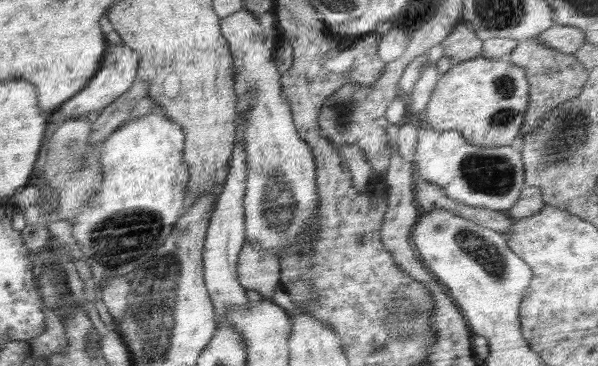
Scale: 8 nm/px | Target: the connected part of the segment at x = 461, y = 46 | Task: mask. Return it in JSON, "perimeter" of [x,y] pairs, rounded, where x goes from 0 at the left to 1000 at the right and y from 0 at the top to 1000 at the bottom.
{"perimeter":[[[769,57],[734,120],[741,126],[741,156],[753,158],[756,175],[766,175],[803,153],[808,109],[796,101],[789,66]]]}

